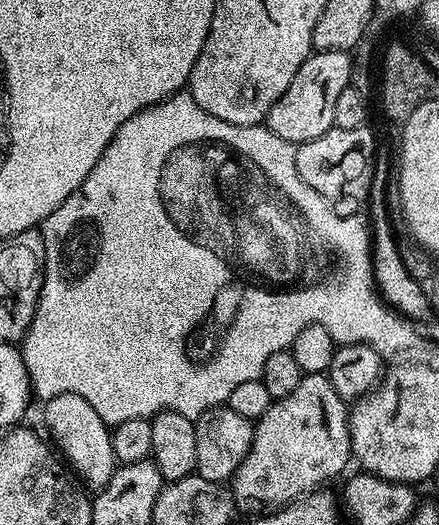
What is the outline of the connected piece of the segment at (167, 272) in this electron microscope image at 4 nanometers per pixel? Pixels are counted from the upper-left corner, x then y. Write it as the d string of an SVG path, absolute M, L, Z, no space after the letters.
M187 90L178 91L172 96L168 96L162 102L158 102L149 108L144 108L138 114L131 116L114 134L114 138L106 146L102 158L98 158L94 170L90 170L90 174L86 174L79 193L66 198L66 202L62 202L62 206L58 206L58 210L54 210L54 214L47 216L43 222L44 285L40 291L36 313L22 341L25 370L28 372L31 391L37 397L40 395L40 400L44 402L60 394L78 394L79 397L90 402L90 405L98 412L98 417L102 418L109 426L115 426L122 422L130 422L130 418L142 418L146 420L156 416L159 412L177 412L195 422L206 410L227 405L234 386L240 385L241 382L259 380L262 374L262 366L266 366L266 358L270 358L270 354L289 351L294 338L298 338L298 334L302 334L302 330L311 324L322 325L330 334L330 338L336 341L337 345L369 344L375 352L380 353L381 357L384 358L396 356L399 352L406 351L415 342L418 328L417 325L405 320L400 313L392 311L380 299L380 294L376 290L376 279L372 273L372 241L370 239L370 228L366 223L365 217L360 214L355 216L339 216L338 214L334 214L334 210L324 201L322 194L310 190L310 186L306 186L306 182L302 182L302 178L296 169L296 150L297 145L286 142L286 138L278 138L278 134L274 134L264 124L234 126L222 118L214 118L214 114L206 114L206 110L202 110L202 106L198 106L198 102L194 102L192 93Z

